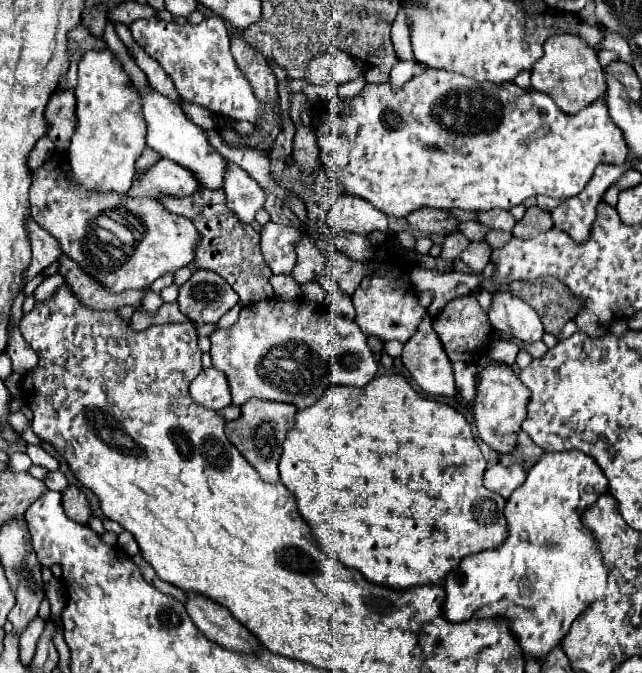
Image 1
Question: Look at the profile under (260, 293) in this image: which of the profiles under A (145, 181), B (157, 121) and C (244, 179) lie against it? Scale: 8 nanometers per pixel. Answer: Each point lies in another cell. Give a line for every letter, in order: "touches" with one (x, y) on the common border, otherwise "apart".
A: touches (179, 196)
B: touches (211, 189)
C: touches (231, 211)

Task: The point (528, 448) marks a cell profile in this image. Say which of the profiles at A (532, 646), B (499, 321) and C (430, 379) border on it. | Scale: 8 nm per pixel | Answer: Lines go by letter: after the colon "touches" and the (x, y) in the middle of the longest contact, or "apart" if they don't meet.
A: touches (536, 462)
B: apart
C: apart

